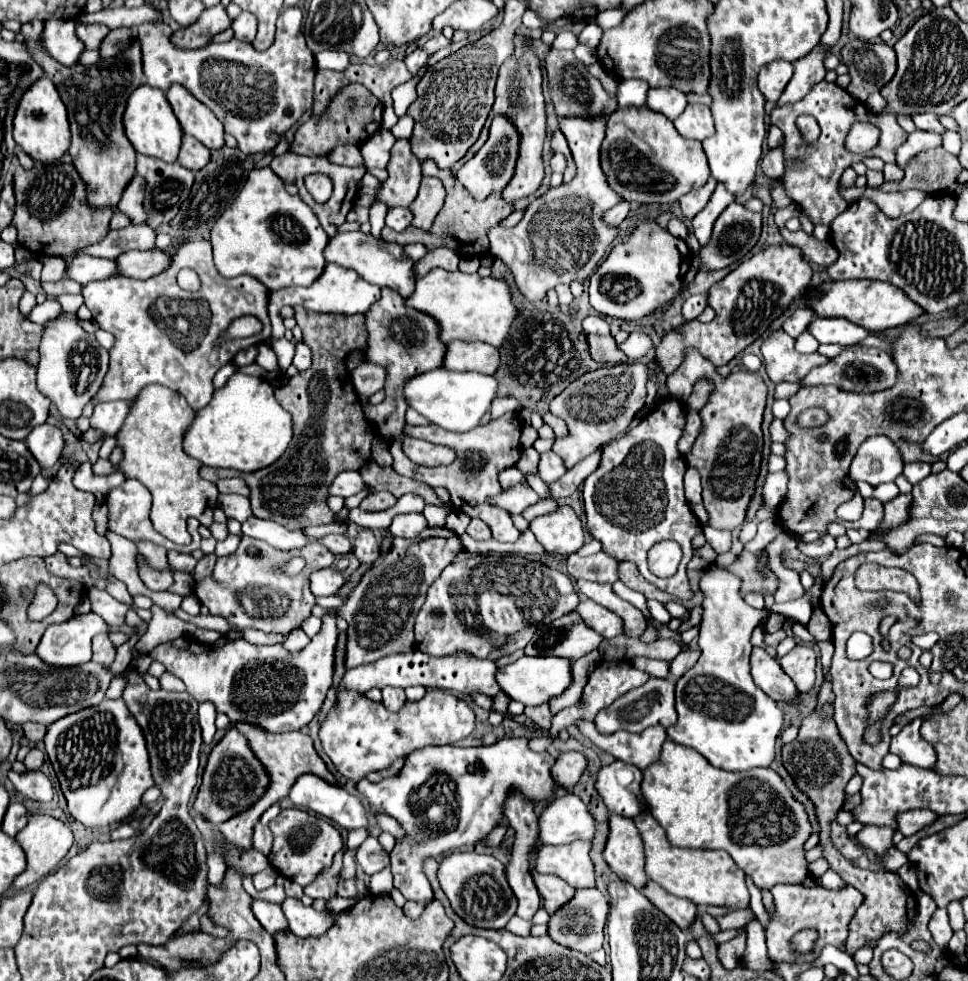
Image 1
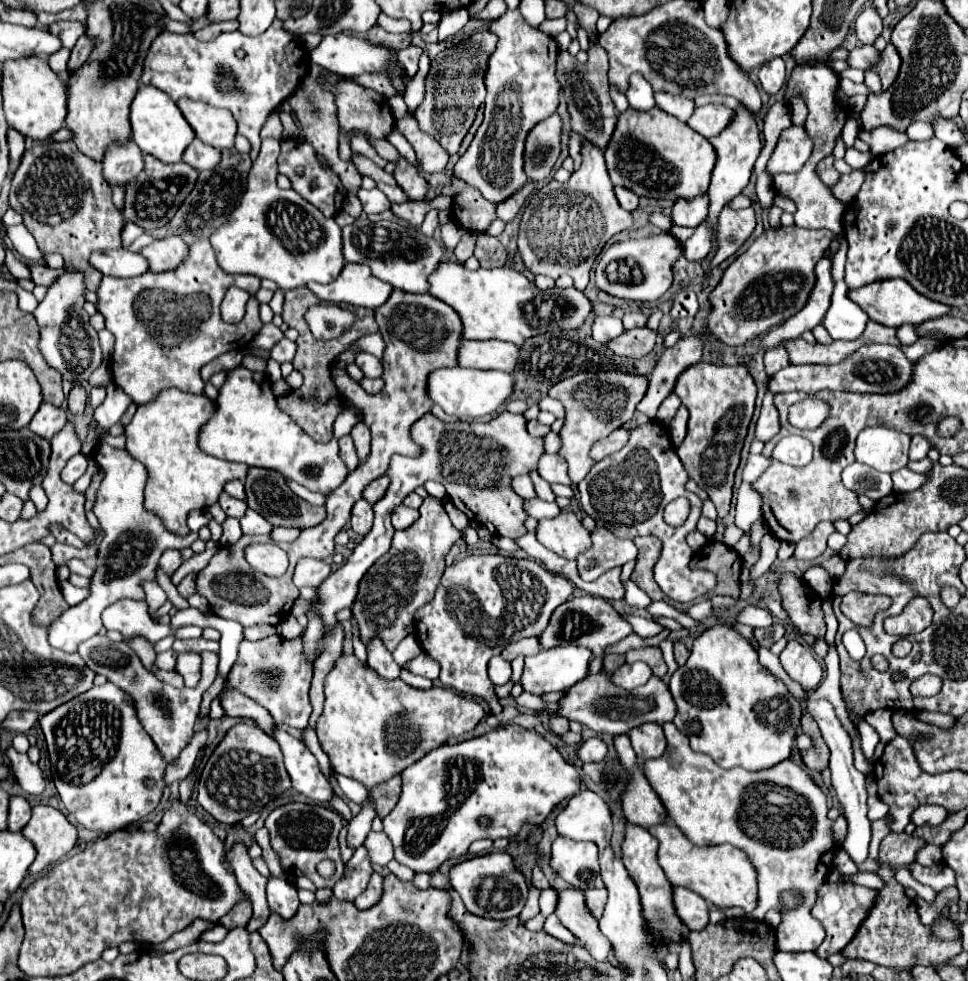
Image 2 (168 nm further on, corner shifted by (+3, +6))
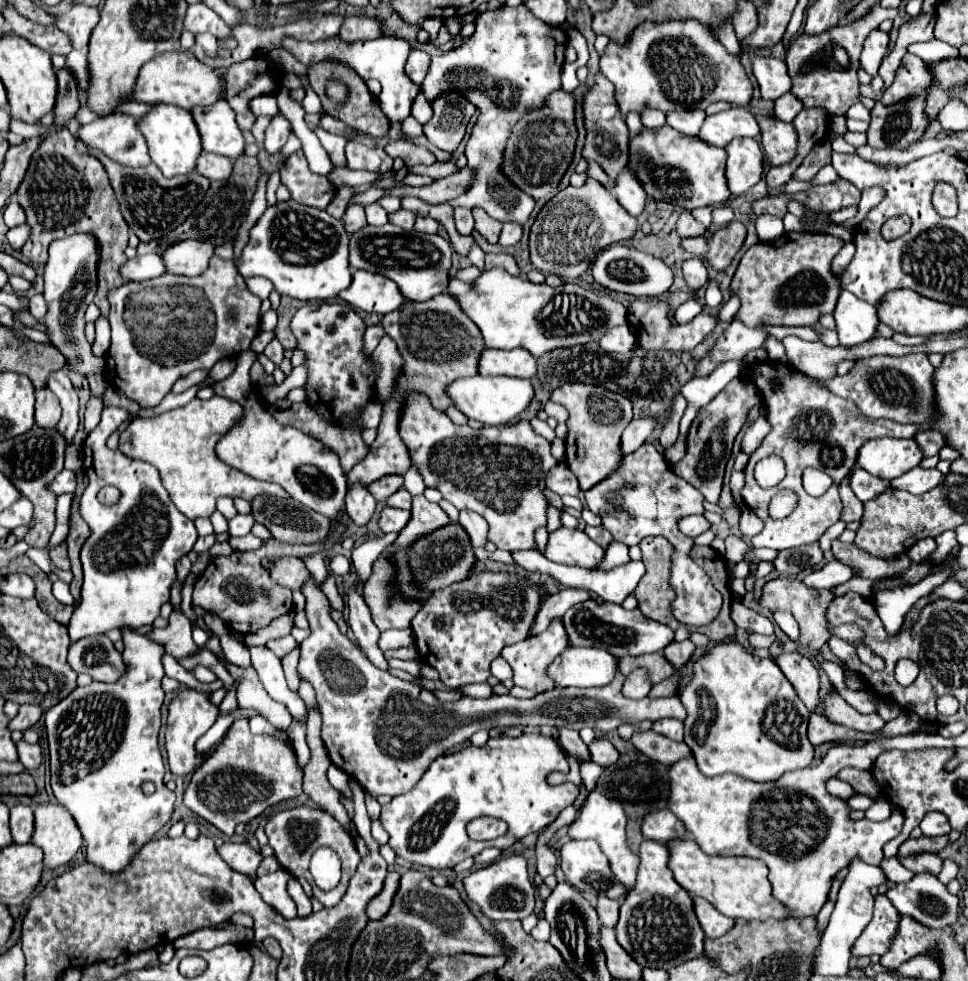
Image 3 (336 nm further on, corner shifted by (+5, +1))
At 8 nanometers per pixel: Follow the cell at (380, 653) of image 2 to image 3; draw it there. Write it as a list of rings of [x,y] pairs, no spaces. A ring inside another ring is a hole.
[[[353,582],[353,586],[347,590],[347,602],[349,602],[349,626],[357,638],[357,644],[377,668],[387,670],[387,660],[377,646],[379,630],[371,620],[371,612],[363,600],[363,590],[359,582]]]

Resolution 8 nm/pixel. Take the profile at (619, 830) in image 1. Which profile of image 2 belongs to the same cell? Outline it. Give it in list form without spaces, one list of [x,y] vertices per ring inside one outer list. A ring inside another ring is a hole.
[[[627,823],[625,841],[621,845],[621,859],[631,879],[639,887],[641,901],[643,901],[643,913],[647,913],[647,921],[651,921],[651,925],[655,925],[655,929],[659,929],[663,937],[671,937],[671,941],[677,943],[685,929],[679,925],[679,917],[675,917],[675,909],[671,905],[671,883],[667,881],[663,869],[657,865],[657,845],[659,843],[647,829]]]

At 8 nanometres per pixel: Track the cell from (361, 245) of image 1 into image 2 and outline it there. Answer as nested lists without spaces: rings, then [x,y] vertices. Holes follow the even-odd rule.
[[[367,217],[355,219],[353,225],[343,227],[343,257],[351,263],[371,267],[371,273],[407,293],[427,293],[427,277],[443,257],[443,245],[437,239],[425,237],[413,227],[403,227],[395,221],[371,223]]]

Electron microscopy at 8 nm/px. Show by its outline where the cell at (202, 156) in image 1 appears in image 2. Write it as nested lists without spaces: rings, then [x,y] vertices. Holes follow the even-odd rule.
[[[193,139],[193,143],[183,153],[183,161],[199,171],[213,169],[219,163],[219,157],[221,157],[221,151],[203,143],[201,139]]]

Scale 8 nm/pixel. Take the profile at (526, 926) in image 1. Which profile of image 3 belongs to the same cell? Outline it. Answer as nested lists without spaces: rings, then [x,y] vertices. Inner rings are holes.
[[[543,918],[540,919],[531,931],[531,935],[533,938],[539,941],[548,941],[551,934],[551,927],[550,924]]]

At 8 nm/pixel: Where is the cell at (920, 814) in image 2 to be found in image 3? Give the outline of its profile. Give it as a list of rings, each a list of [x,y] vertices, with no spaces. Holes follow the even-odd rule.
[[[937,812],[927,814],[919,826],[925,836],[943,836],[943,834],[951,832],[951,826],[949,826],[945,814],[937,814]]]

